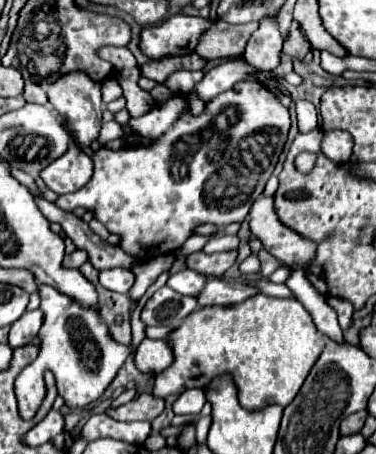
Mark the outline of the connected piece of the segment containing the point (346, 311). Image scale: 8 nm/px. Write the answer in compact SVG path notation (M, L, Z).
M326 297L326 301L330 303L330 307L338 313L338 321L340 321L340 327L346 329L350 323L352 323L352 303L348 299L342 299L342 297Z

